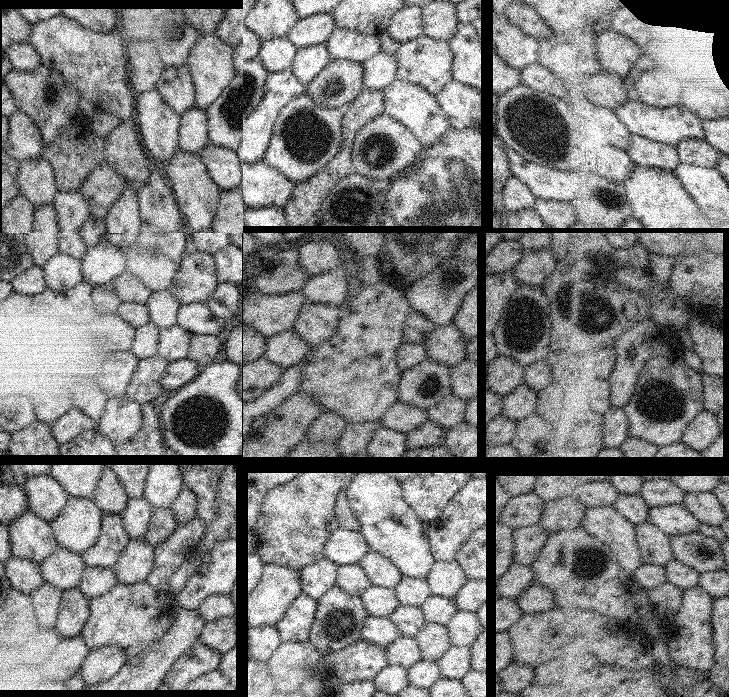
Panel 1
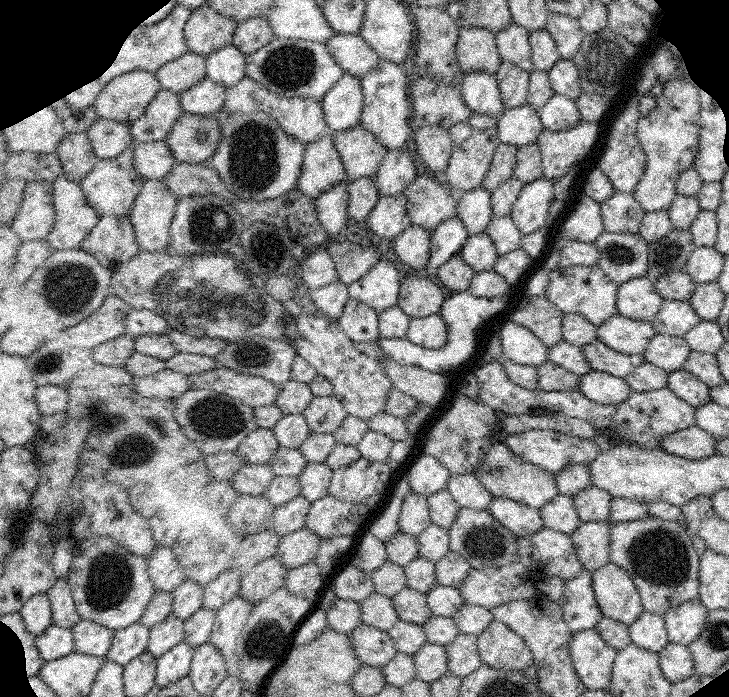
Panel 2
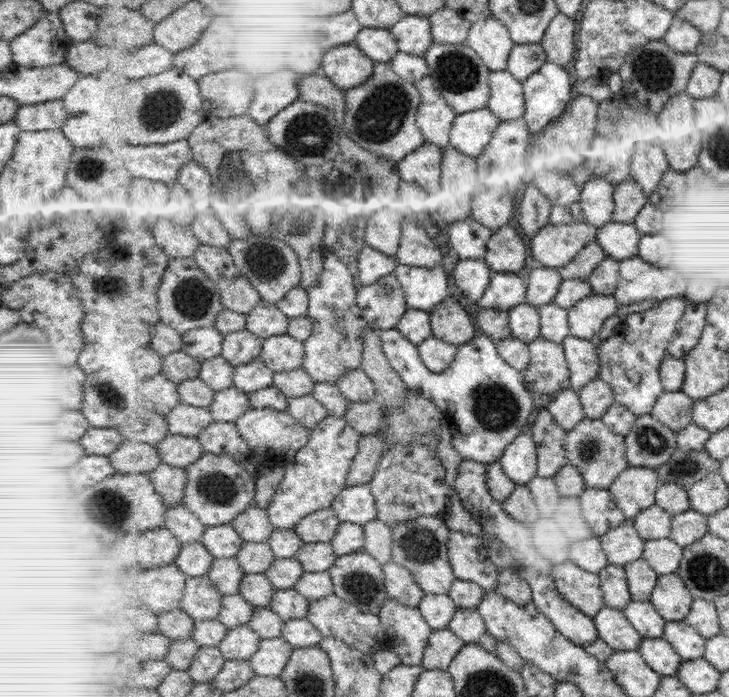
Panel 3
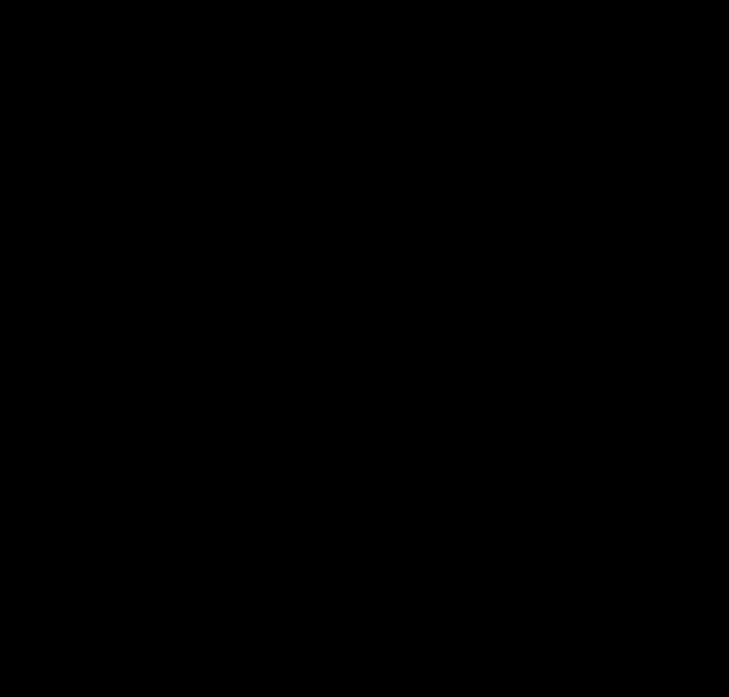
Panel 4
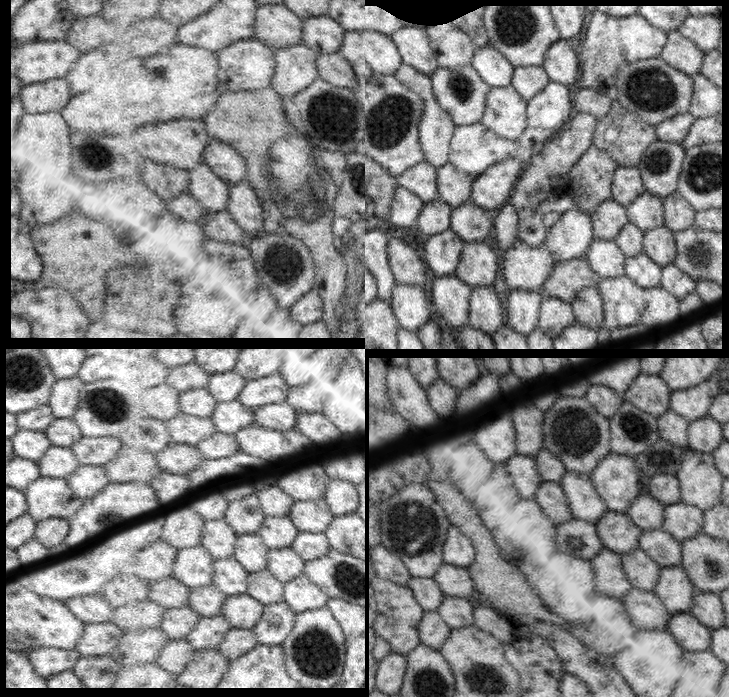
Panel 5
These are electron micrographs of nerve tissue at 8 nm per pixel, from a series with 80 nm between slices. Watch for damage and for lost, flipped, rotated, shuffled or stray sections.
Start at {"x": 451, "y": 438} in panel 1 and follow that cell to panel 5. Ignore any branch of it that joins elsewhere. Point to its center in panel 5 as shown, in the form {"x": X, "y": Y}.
{"x": 232, "y": 416}

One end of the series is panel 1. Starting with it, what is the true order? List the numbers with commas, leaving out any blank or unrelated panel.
1, 2, 3, 5

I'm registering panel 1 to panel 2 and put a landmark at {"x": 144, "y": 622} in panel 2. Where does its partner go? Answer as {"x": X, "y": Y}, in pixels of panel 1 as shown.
{"x": 654, "y": 452}

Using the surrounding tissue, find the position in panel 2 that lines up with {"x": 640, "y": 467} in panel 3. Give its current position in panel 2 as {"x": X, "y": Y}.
{"x": 628, "y": 282}

